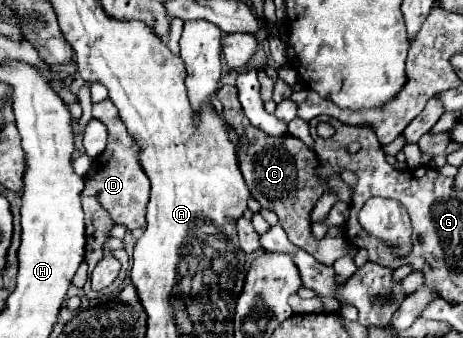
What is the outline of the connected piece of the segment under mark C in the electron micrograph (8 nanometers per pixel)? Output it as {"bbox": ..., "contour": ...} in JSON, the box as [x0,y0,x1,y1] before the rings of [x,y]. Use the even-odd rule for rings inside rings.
{"bbox":[217,87,347,265],"contour":[[[221,87],[217,97],[223,105],[225,119],[233,125],[235,133],[239,135],[239,165],[251,195],[261,203],[261,207],[275,211],[279,215],[281,227],[287,231],[289,241],[305,249],[319,263],[333,265],[335,259],[347,255],[347,241],[344,238],[325,236],[321,241],[317,241],[311,233],[311,209],[315,207],[319,195],[325,191],[325,183],[317,177],[319,157],[313,151],[309,151],[301,139],[289,133],[281,137],[269,137],[263,135],[259,129],[251,127],[237,99],[237,87]]]}

